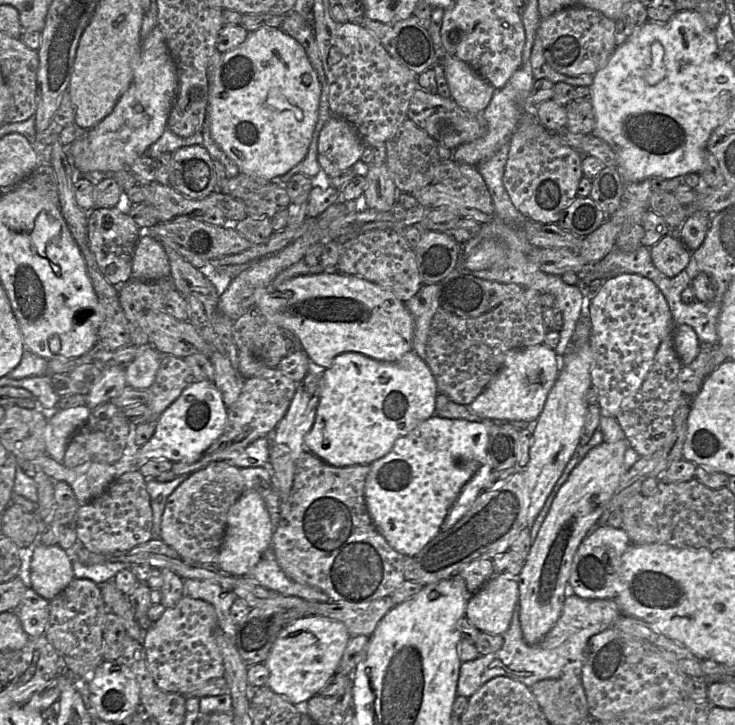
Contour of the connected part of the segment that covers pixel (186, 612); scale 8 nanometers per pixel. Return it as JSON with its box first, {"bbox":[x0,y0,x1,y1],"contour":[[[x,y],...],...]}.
{"bbox":[143,596,224,695],"contour":[[[186,596],[175,606],[166,608],[161,617],[153,622],[147,630],[143,645],[148,670],[159,689],[186,695],[210,679],[224,677],[223,658],[215,641],[217,626],[217,616],[210,603]]]}

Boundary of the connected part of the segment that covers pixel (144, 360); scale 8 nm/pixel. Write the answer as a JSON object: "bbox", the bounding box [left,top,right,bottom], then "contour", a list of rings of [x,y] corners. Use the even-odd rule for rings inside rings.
{"bbox":[124,346,162,390],"contour":[[[147,346],[124,368],[127,386],[137,390],[148,389],[155,380],[162,356],[153,346]]]}

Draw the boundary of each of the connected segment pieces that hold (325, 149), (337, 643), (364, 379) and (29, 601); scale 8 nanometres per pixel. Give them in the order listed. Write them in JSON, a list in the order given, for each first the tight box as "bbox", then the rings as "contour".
[{"bbox":[318,115,363,177],"contour":[[[332,115],[318,139],[318,163],[327,177],[352,167],[360,159],[363,142],[345,119]]]},{"bbox":[264,615,351,704],"contour":[[[307,615],[279,632],[264,661],[269,670],[266,686],[292,704],[306,704],[336,674],[351,635],[345,625],[324,616]]]},{"bbox":[304,350,438,467],"contour":[[[413,350],[406,353],[399,361],[395,363],[387,363],[374,360],[355,352],[345,352],[335,357],[332,365],[322,371],[322,390],[320,395],[319,404],[316,411],[314,423],[304,438],[305,449],[323,460],[324,462],[335,467],[347,467],[357,464],[370,465],[375,460],[382,458],[390,452],[395,441],[402,436],[407,435],[414,430],[421,422],[436,415],[436,396],[438,389],[436,380],[427,365],[420,356]]]},{"bbox":[14,587,50,637],"contour":[[[28,587],[14,612],[23,630],[31,637],[45,634],[49,621],[50,602]]]}]

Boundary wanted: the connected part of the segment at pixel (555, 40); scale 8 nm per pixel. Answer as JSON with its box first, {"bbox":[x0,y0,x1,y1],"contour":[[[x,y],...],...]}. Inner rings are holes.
{"bbox":[537,6,616,77],"contour":[[[582,6],[563,8],[543,18],[537,30],[548,64],[557,72],[577,77],[594,75],[602,69],[616,49],[616,21],[601,12]]]}

